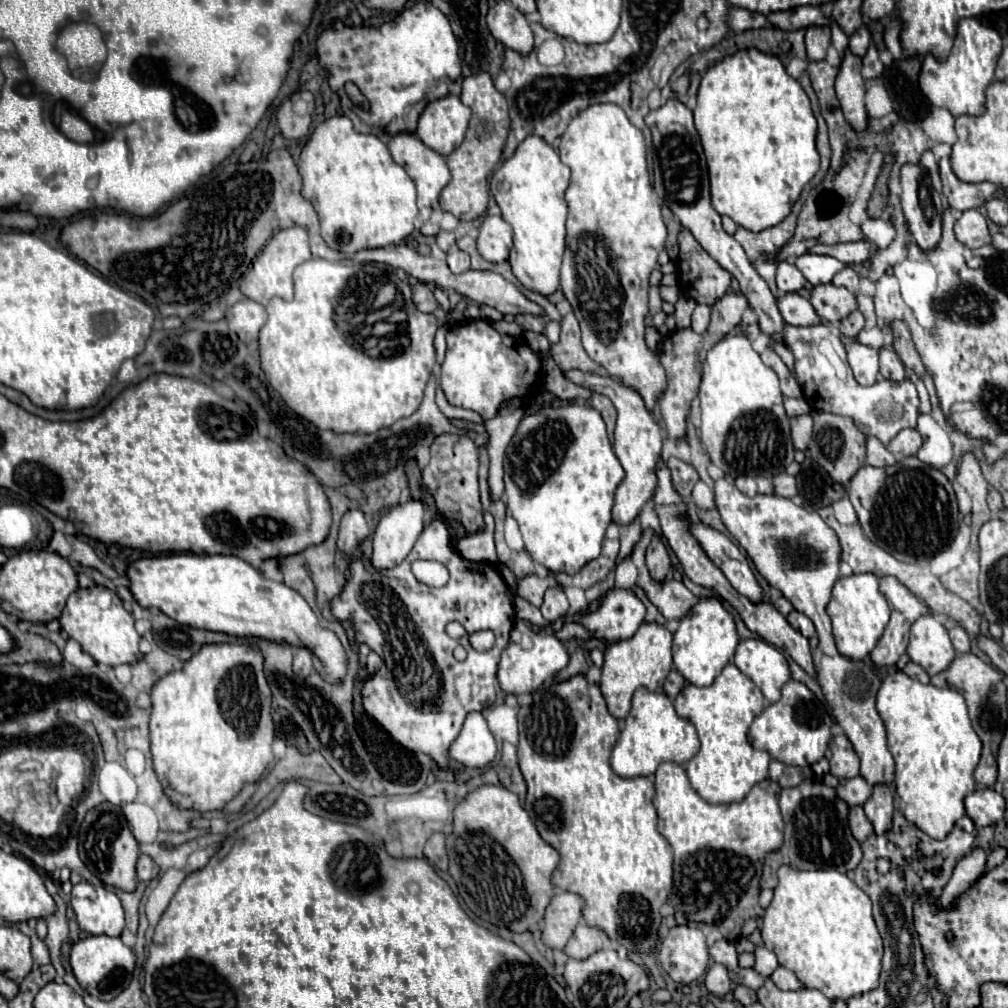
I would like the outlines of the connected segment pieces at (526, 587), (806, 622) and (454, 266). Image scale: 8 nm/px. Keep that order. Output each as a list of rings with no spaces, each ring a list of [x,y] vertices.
[[[528,575],[526,579],[520,581],[520,585],[518,585],[518,595],[524,597],[526,601],[530,601],[532,605],[540,607],[540,605],[542,605],[544,591],[546,591],[548,587],[554,587],[554,585],[558,585],[558,583],[554,581],[552,575],[546,577],[546,579],[540,579],[540,577],[536,577],[536,575]]]
[[[792,611],[788,617],[788,623],[796,629],[796,631],[800,631],[806,639],[810,639],[810,637],[816,637],[816,629],[814,629],[814,623],[806,617],[806,615],[802,615],[800,611]]]
[[[448,251],[446,263],[452,273],[464,273],[470,269],[470,257],[464,251]]]

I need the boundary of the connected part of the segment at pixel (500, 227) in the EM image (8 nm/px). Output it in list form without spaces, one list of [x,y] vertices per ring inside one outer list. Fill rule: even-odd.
[[[486,217],[480,225],[478,251],[486,261],[502,263],[512,247],[512,227],[502,217]]]

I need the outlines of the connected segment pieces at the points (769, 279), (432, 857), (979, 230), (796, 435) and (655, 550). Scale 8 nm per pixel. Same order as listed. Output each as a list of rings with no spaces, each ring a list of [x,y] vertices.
[[[764,261],[764,263],[756,265],[756,271],[758,271],[758,275],[760,275],[766,283],[768,283],[768,287],[772,289],[772,293],[776,295],[776,293],[778,293],[778,287],[776,287],[776,281],[774,281],[774,275],[776,275],[776,265],[774,265],[774,263]]]
[[[436,833],[426,841],[426,847],[424,847],[424,855],[430,861],[430,865],[438,867],[440,871],[448,871],[448,855],[446,855],[444,843],[446,843],[446,835]]]
[[[978,209],[964,211],[962,217],[954,225],[954,233],[956,233],[956,239],[970,249],[978,249],[992,241],[990,233],[988,233],[986,217]]]
[[[800,415],[800,417],[792,417],[792,441],[794,447],[800,451],[808,449],[808,441],[812,437],[812,417],[810,415]]]
[[[658,535],[652,537],[652,543],[646,551],[646,565],[654,581],[664,581],[670,573],[670,557]]]

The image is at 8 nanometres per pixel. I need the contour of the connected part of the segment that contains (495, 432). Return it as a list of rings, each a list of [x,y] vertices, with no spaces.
[[[518,399],[506,403],[498,415],[494,419],[484,421],[488,435],[490,435],[490,443],[488,443],[488,455],[490,455],[490,471],[488,471],[488,485],[490,485],[490,501],[498,501],[502,499],[504,493],[504,469],[502,469],[502,461],[504,461],[504,451],[514,435],[514,431],[518,429],[518,423],[524,415],[524,407],[520,405]]]

